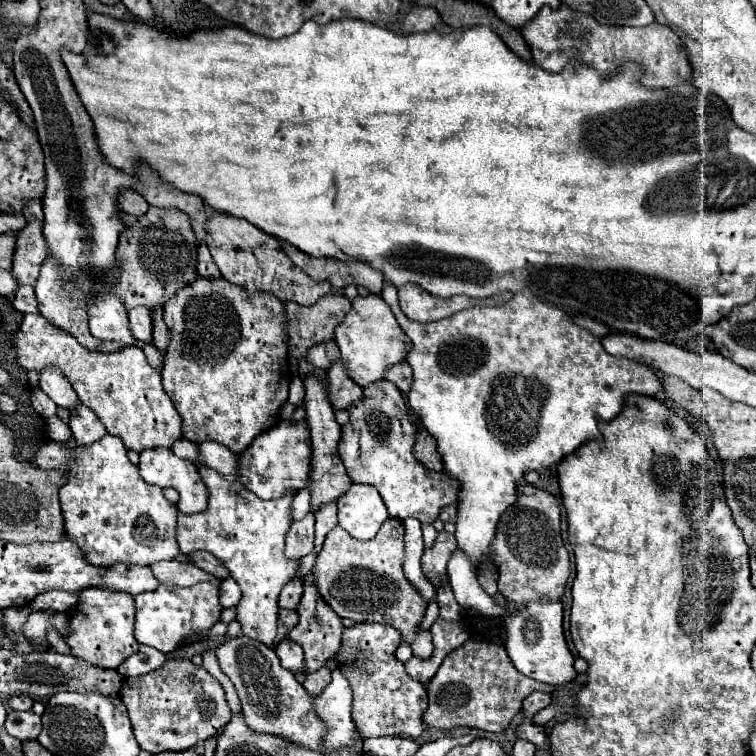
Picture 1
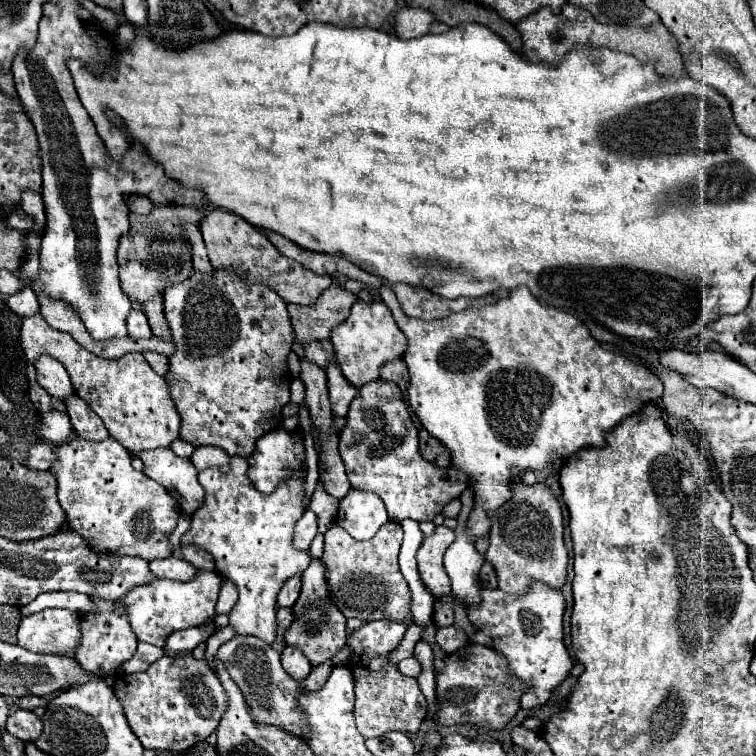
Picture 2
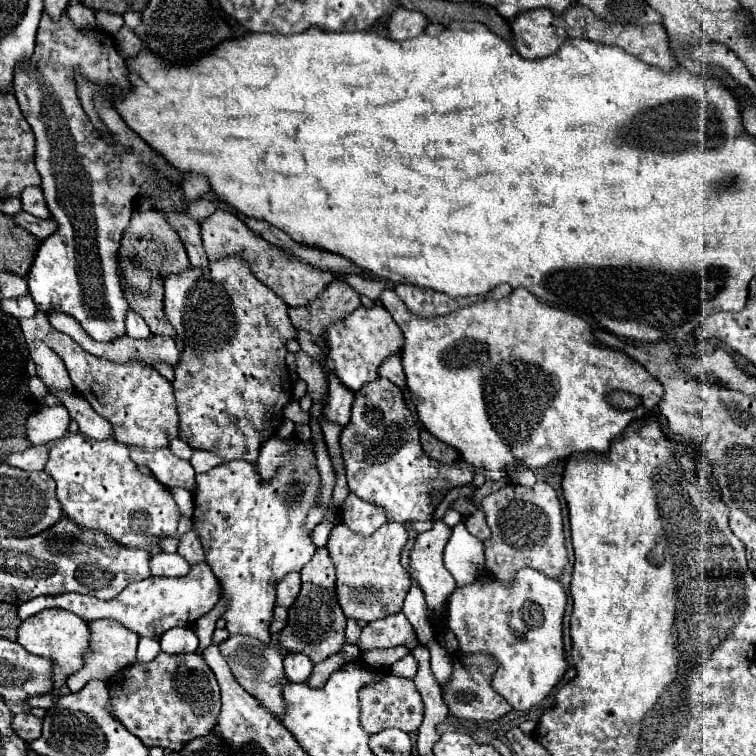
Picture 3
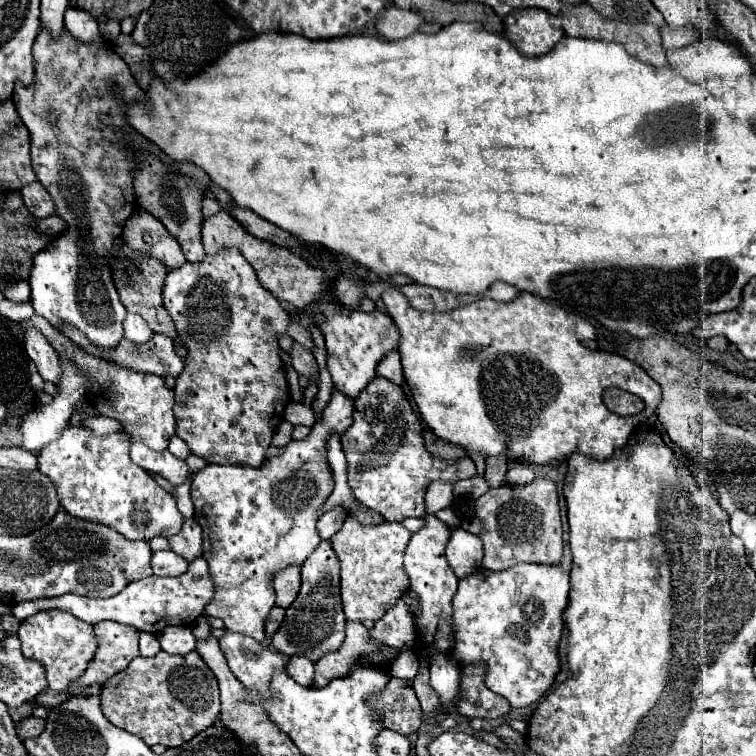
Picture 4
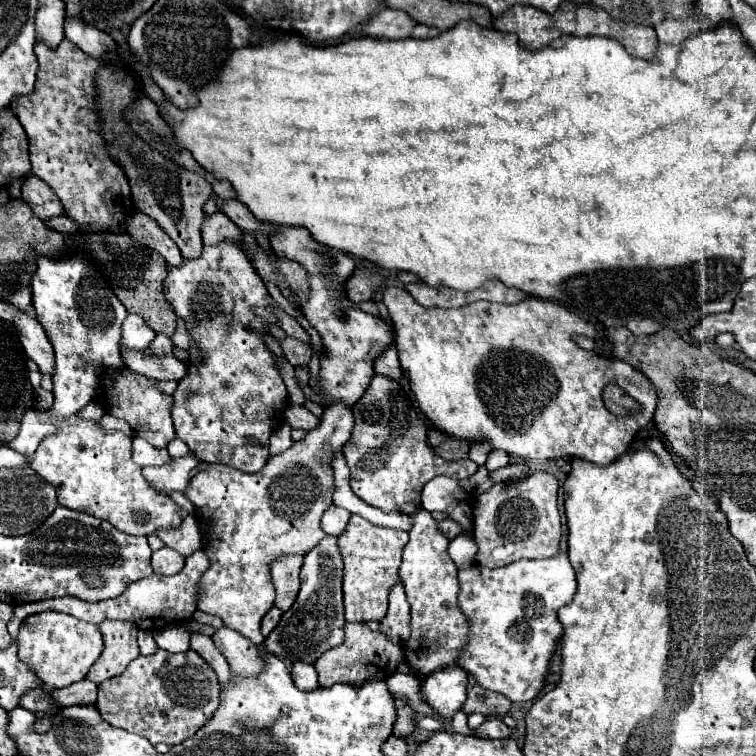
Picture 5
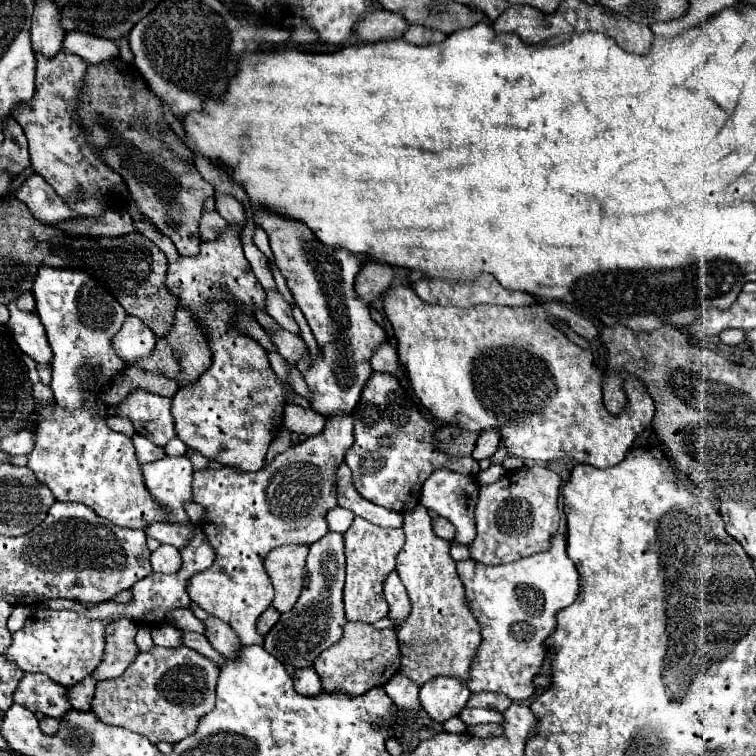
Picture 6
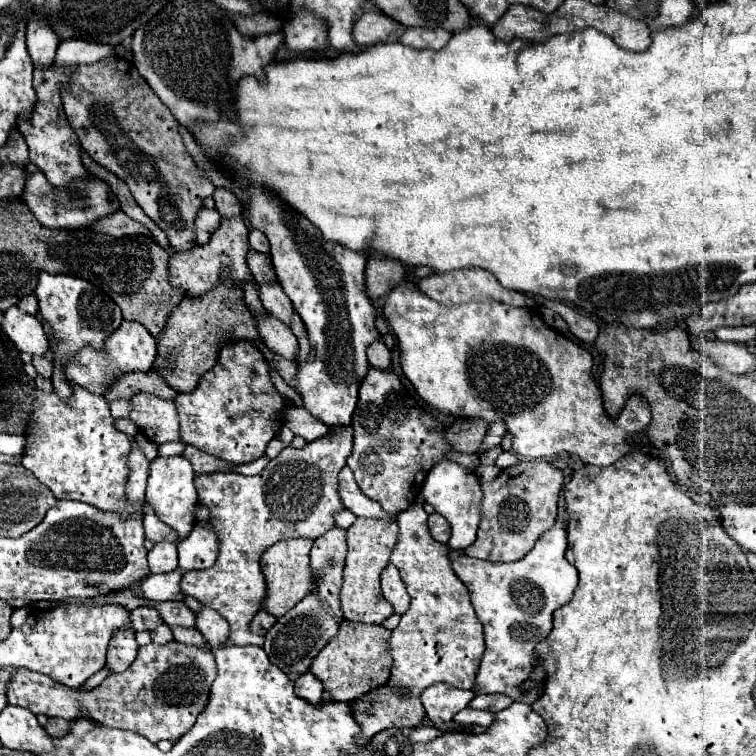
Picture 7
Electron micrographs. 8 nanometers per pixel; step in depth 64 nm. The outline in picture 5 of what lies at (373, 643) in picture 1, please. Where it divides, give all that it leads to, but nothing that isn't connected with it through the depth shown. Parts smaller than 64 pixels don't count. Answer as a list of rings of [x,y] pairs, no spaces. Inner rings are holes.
[[[396,582],[390,588],[388,604],[390,604],[390,608],[388,608],[388,614],[384,616],[384,620],[380,622],[380,632],[392,636],[392,640],[396,640],[400,644],[400,640],[404,640],[404,636],[408,636],[408,620],[410,620],[410,604],[406,600],[402,582]],[[396,700],[396,712],[398,712],[398,718],[396,718],[396,724],[394,724],[394,734],[396,736],[408,736],[412,730],[414,730],[414,720],[416,720],[416,712],[412,708],[408,708],[402,700]]]

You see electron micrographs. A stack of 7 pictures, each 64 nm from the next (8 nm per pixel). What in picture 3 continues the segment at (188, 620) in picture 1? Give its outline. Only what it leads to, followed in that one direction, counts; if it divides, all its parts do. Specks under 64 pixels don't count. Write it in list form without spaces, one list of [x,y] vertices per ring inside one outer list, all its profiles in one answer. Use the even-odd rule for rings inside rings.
[[[202,562],[202,564],[194,564],[190,568],[190,574],[186,574],[184,578],[154,578],[154,576],[150,576],[146,580],[128,584],[128,588],[124,588],[116,598],[106,600],[106,602],[98,600],[94,596],[84,596],[84,594],[60,594],[60,596],[48,596],[48,598],[40,596],[40,598],[20,604],[18,616],[20,616],[20,620],[26,620],[28,616],[48,610],[48,608],[64,608],[64,610],[74,612],[76,616],[80,616],[86,622],[98,620],[98,618],[114,618],[120,624],[124,624],[126,628],[138,632],[140,636],[160,640],[160,636],[168,628],[190,626],[200,616],[210,612],[220,598],[218,590],[220,590],[220,584],[218,584],[216,576],[208,568],[208,564]]]

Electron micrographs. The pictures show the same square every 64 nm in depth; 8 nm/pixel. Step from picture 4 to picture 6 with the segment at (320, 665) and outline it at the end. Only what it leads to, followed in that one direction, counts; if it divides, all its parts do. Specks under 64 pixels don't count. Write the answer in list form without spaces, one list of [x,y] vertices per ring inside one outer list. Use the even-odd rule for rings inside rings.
[[[346,622],[342,638],[314,660],[314,670],[322,680],[324,692],[360,696],[376,686],[384,686],[396,674],[398,654],[394,630],[376,630],[366,622]]]

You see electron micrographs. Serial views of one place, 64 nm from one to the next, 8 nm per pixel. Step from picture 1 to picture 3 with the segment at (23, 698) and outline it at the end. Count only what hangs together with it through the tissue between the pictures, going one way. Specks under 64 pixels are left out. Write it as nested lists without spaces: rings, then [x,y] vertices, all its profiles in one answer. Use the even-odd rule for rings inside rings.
[[[48,692],[48,694],[40,694],[40,696],[32,696],[32,700],[28,700],[28,704],[32,706],[32,708],[52,708],[54,706],[54,702],[56,702],[56,696],[52,694],[52,692]]]

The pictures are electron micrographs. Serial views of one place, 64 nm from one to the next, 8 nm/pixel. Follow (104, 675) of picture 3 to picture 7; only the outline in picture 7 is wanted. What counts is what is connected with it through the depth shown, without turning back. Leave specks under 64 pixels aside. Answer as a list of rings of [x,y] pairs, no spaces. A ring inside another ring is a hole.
[[[122,628],[110,640],[106,668],[112,668],[112,672],[122,672],[134,662],[136,654],[138,654],[138,642],[134,640],[134,628]]]

